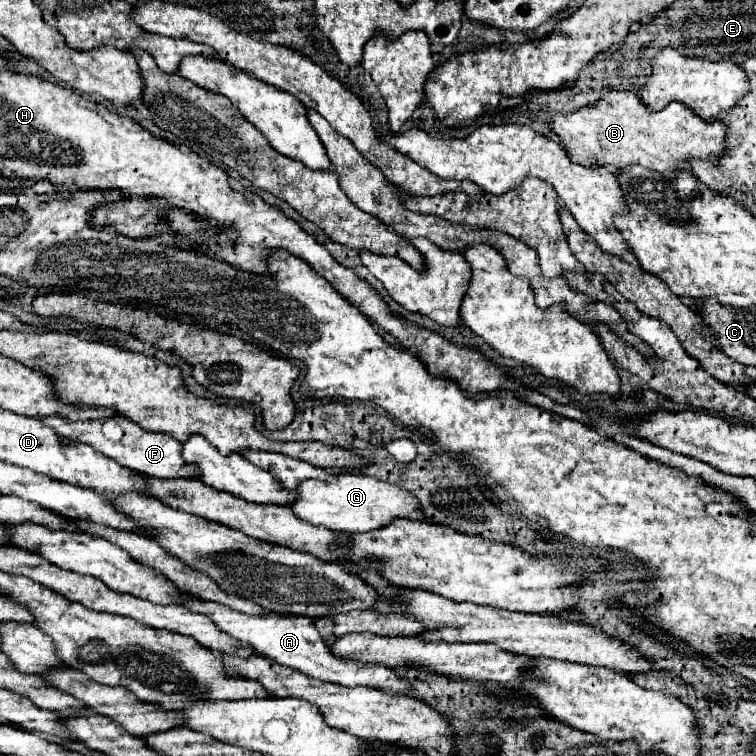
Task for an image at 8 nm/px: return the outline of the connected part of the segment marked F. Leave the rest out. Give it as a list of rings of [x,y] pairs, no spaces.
[[[46,417],[46,425],[50,425],[54,431],[58,431],[64,439],[88,443],[96,451],[116,459],[120,465],[148,475],[148,477],[160,477],[160,479],[200,479],[198,467],[190,465],[182,457],[182,443],[166,433],[150,433],[144,431],[138,423],[124,419],[124,417],[108,417],[108,419],[96,419],[96,421],[76,421],[68,423],[60,417]]]

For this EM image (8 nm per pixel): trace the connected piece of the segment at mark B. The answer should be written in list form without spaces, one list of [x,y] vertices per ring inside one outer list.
[[[610,91],[594,105],[582,107],[570,115],[556,115],[550,125],[574,163],[584,167],[608,167],[610,171],[638,163],[664,177],[674,177],[676,169],[690,157],[716,161],[726,143],[726,125],[720,121],[702,121],[686,109],[686,105],[676,101],[652,113],[632,91]]]

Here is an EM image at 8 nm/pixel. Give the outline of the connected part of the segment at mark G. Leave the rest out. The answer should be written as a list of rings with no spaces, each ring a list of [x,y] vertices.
[[[244,451],[242,453],[254,465],[272,473],[284,489],[298,493],[298,501],[290,505],[290,509],[304,521],[312,525],[324,525],[334,531],[346,533],[364,533],[370,529],[382,529],[396,519],[410,519],[410,521],[424,521],[424,511],[420,501],[412,497],[402,487],[378,481],[370,475],[332,475],[324,469],[312,467],[304,461],[292,459],[280,453],[266,453],[266,451]]]

